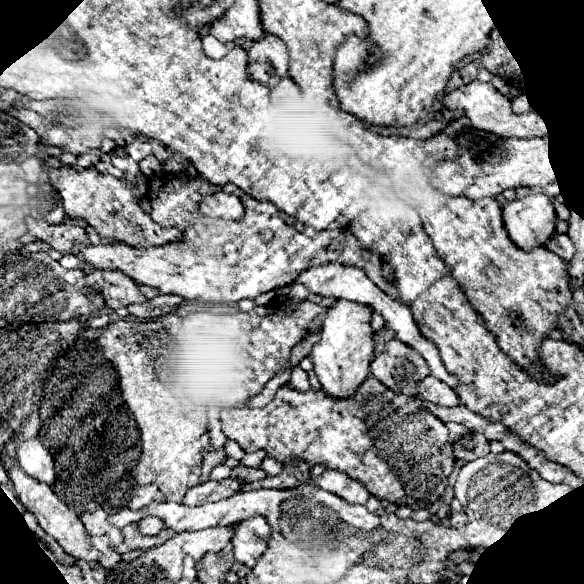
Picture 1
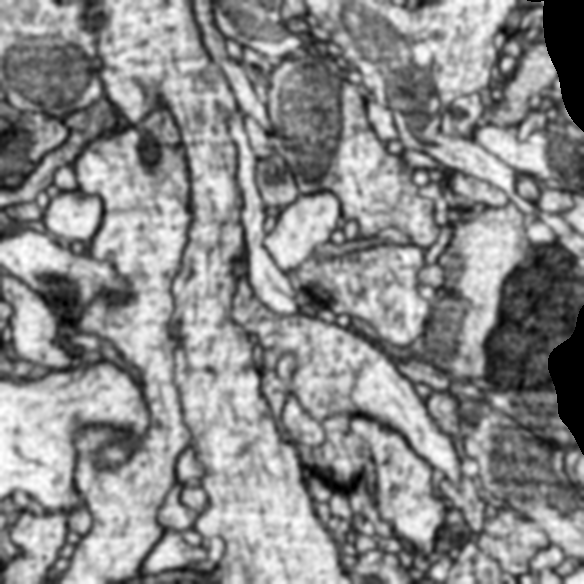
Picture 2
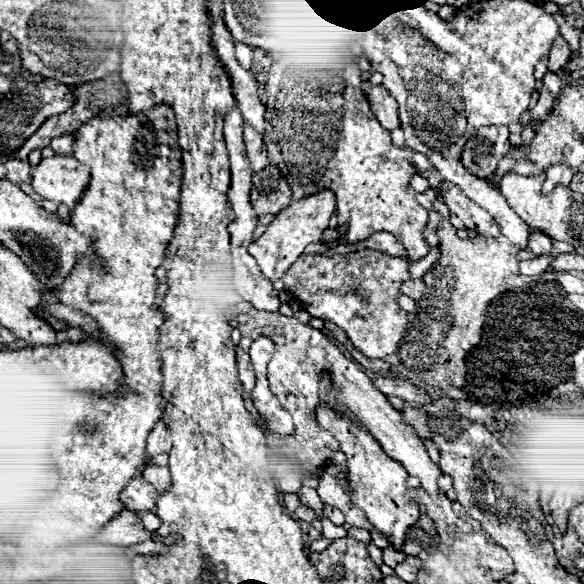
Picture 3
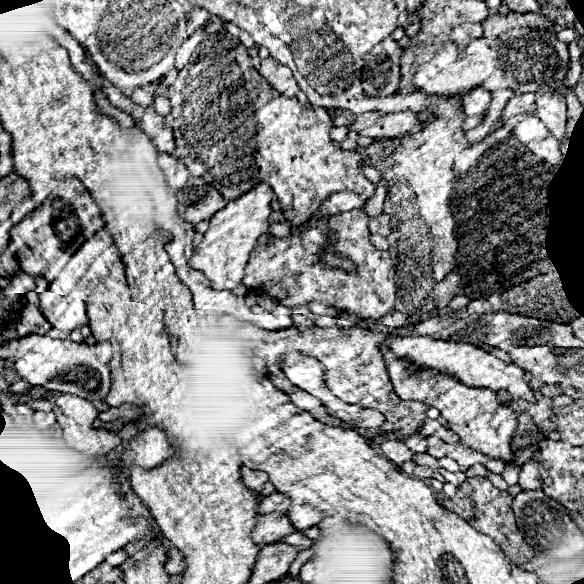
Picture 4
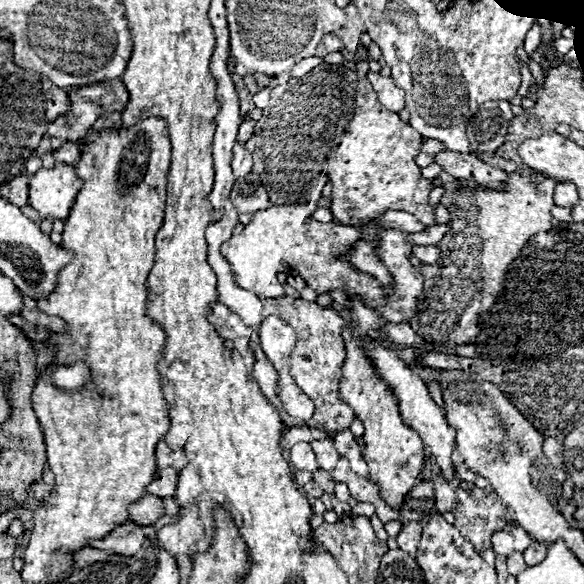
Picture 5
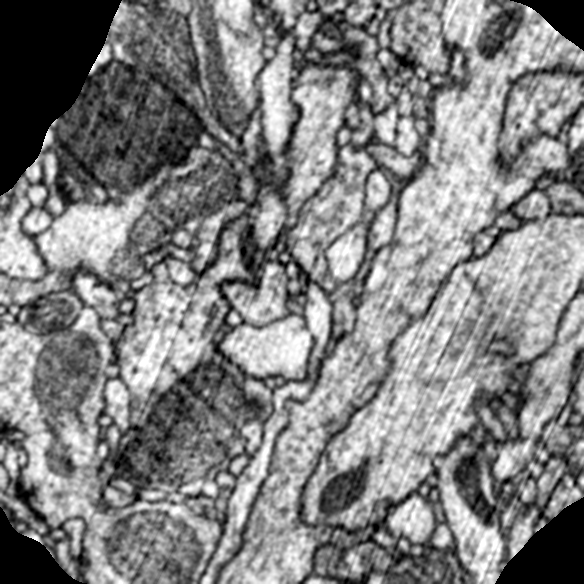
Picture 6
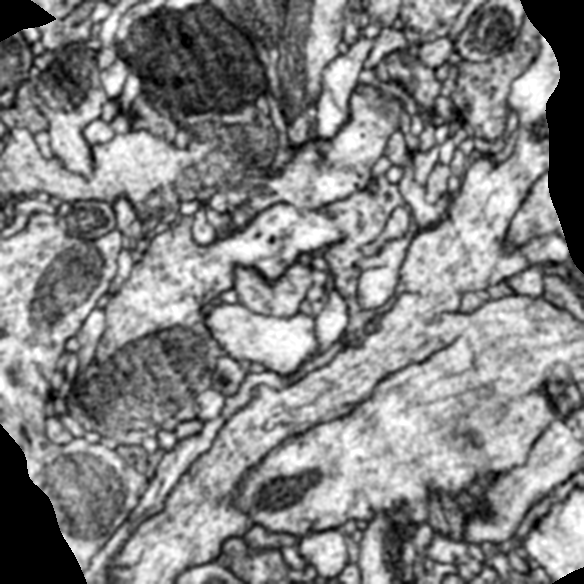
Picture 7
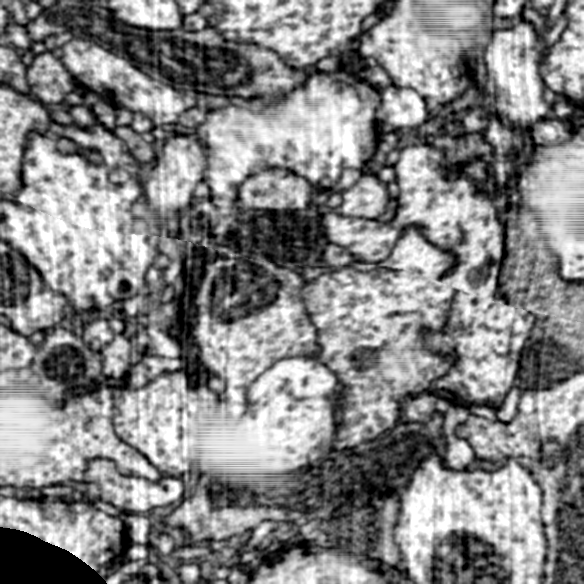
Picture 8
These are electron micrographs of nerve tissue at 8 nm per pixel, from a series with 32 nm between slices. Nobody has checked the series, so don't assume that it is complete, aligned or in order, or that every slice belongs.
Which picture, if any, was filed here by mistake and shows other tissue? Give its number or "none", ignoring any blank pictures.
8

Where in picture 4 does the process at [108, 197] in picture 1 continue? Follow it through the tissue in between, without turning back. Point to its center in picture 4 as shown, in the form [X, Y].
[483, 423]

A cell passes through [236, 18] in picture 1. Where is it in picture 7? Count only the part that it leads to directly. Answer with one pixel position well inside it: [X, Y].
[558, 293]

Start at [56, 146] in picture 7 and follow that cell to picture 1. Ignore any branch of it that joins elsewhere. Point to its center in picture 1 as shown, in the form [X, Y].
[153, 570]

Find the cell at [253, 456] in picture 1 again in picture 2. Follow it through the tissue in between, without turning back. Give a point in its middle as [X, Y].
[432, 190]

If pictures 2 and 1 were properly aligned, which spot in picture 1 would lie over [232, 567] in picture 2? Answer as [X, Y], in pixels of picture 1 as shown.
[190, 41]

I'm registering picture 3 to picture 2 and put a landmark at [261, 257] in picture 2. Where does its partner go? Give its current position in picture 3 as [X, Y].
[246, 260]

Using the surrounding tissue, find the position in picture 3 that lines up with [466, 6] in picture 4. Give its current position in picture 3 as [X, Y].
[573, 146]

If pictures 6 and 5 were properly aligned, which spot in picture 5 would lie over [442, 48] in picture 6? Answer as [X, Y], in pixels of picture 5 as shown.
[327, 550]

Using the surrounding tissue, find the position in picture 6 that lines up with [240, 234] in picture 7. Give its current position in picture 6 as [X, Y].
[215, 259]

